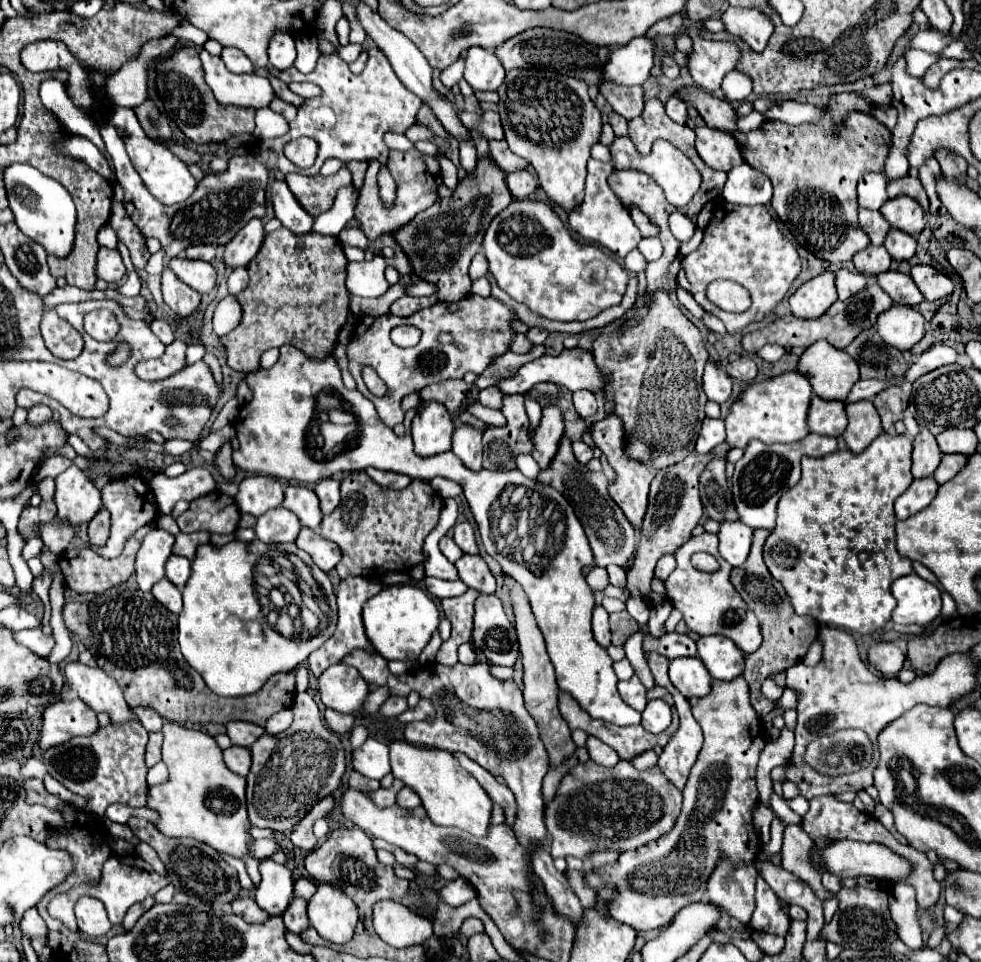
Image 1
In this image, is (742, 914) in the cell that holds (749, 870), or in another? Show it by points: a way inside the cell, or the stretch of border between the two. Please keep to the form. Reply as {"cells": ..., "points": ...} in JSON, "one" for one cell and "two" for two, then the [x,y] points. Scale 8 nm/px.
{"cells":"one","points":[[744,912]]}

